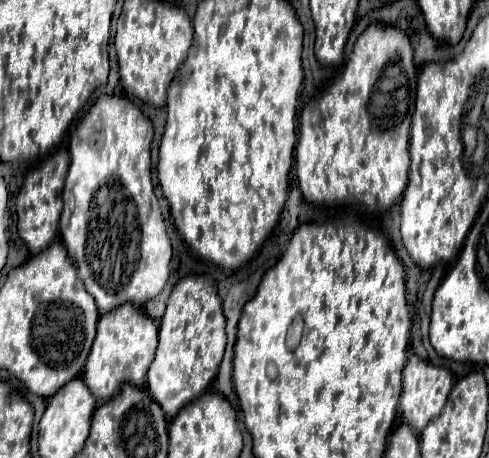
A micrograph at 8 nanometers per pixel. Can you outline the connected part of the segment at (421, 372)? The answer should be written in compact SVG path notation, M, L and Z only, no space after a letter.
M412 354L402 372L402 382L404 382L404 388L402 388L402 396L400 396L400 404L398 404L402 410L402 418L406 424L412 426L412 430L416 434L422 434L426 424L432 422L434 418L438 418L440 410L444 408L448 394L454 386L454 376L450 370L432 366L432 364L424 362L422 358L418 358L416 354Z

